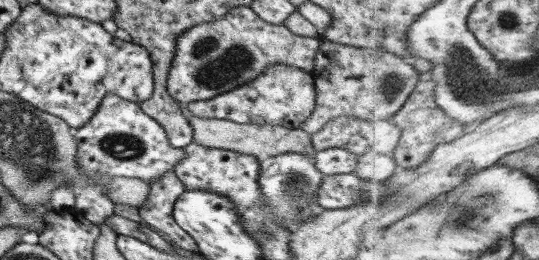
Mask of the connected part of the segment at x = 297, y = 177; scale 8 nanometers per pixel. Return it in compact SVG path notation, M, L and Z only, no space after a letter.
M286 152L277 156L270 156L260 161L259 188L264 194L263 204L269 205L271 194L289 194L289 210L295 210L297 218L295 220L275 220L283 223L289 232L297 232L298 226L309 217L319 213L323 208L316 200L316 192L321 184L324 174L315 168L313 156L297 154L296 152Z

